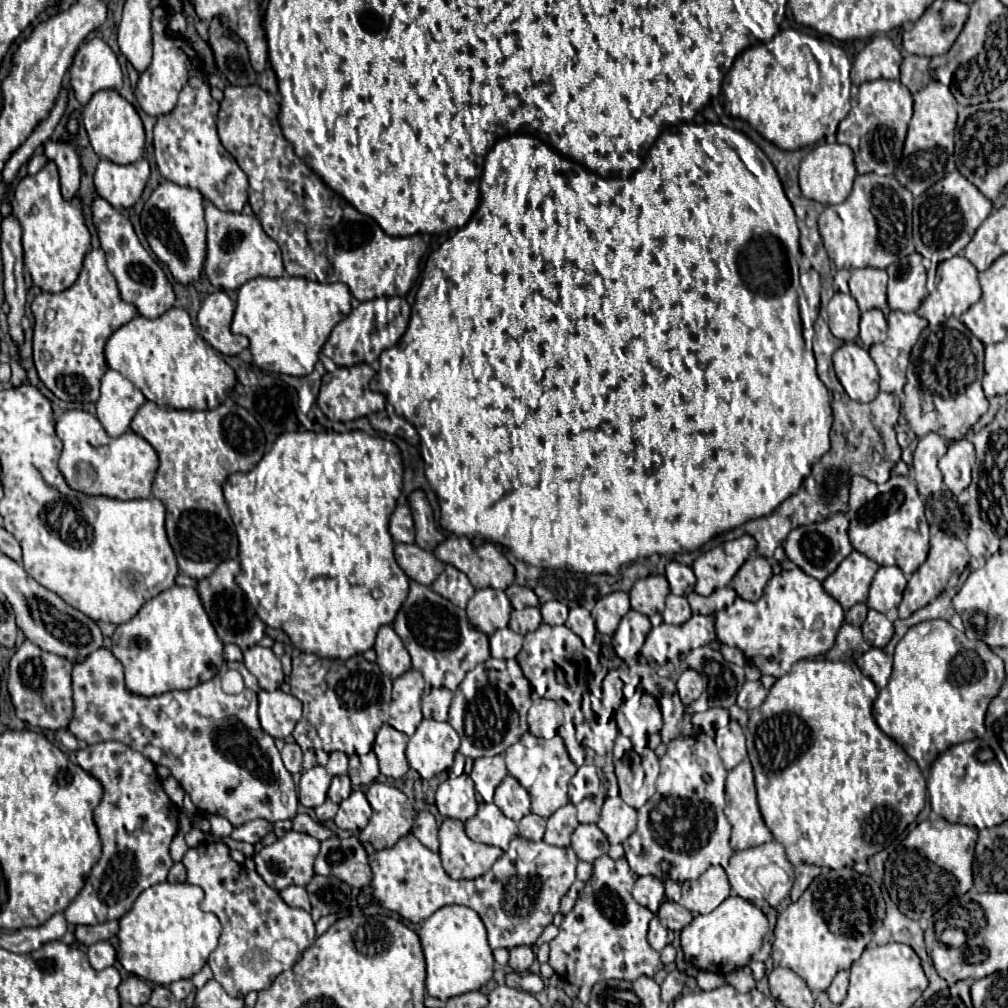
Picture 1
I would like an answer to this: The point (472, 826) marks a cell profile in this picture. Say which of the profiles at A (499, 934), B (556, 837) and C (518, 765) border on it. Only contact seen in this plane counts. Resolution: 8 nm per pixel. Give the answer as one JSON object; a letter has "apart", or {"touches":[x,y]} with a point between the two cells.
{"A":{"touches":[510,842]},"B":"apart","C":"apart"}

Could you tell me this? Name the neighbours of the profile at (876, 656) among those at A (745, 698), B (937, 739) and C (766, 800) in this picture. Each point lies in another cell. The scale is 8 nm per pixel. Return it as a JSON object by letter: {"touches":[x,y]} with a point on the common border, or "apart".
{"A":"apart","B":{"touches":[889,677]},"C":{"touches":[866,675]}}

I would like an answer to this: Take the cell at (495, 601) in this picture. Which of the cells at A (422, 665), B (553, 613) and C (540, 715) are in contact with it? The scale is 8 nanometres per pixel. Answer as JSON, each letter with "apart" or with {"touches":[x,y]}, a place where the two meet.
{"A":{"touches":[473,625]},"B":"apart","C":"apart"}

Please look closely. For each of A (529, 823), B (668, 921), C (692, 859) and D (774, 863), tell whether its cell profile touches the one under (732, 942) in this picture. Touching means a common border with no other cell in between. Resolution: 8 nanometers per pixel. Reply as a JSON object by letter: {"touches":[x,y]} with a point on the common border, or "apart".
{"A":"apart","B":{"touches":[688,924]},"C":"apart","D":{"touches":[747,900]}}

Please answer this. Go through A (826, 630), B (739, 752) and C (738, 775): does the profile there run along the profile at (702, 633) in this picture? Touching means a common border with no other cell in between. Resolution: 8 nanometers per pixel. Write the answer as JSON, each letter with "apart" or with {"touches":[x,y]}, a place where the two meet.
{"A":{"touches":[714,627]},"B":"apart","C":"apart"}

